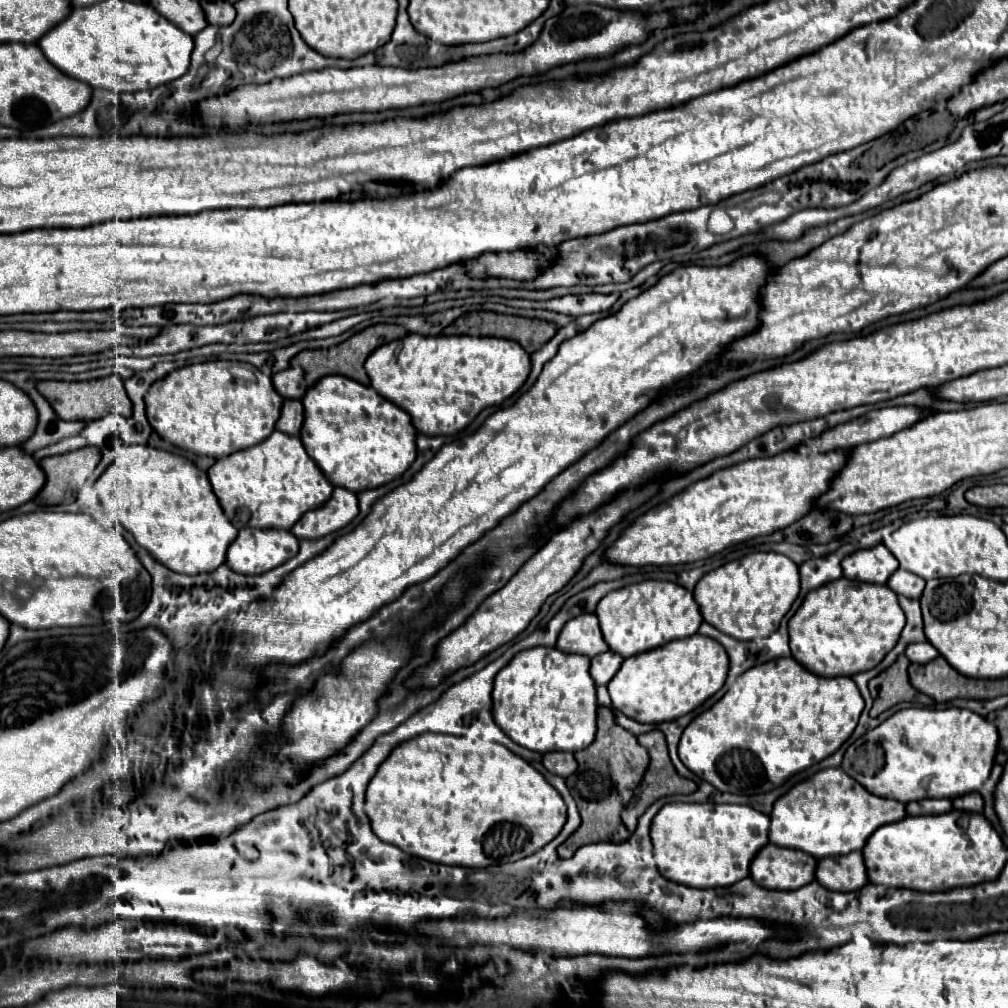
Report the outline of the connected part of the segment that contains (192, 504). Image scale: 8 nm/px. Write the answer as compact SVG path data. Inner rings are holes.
M148 445L122 447L114 463L96 481L96 493L106 517L118 521L126 531L132 533L140 547L144 547L158 563L176 573L198 575L214 571L224 563L226 549L238 535L236 527L232 527L232 523L226 519L218 499L214 497L208 475L204 471L200 471L184 457L152 449Z

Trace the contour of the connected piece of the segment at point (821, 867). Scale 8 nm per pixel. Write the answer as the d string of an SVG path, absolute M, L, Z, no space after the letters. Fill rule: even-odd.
M862 851L854 855L838 855L838 859L820 859L816 865L816 881L830 891L856 891L868 883Z

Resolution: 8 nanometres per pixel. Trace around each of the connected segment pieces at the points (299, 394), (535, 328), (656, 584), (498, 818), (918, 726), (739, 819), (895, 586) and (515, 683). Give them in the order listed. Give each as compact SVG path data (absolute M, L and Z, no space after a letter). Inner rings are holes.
M284 369L272 377L272 383L282 399L302 399L308 383L304 381L302 371L298 369Z
M480 313L480 327L474 327L472 333L512 339L520 343L526 353L534 353L554 337L556 325L524 317L508 317L508 315L498 317L496 313Z
M646 579L612 591L598 603L596 615L600 619L600 629L608 647L624 657L650 651L674 639L690 637L698 631L702 623L698 603L688 589L672 581L654 579Z
M436 733L418 735L410 741L404 741L398 747L394 747L394 751L386 757L386 761L378 767L378 773L368 783L364 811L370 817L372 831L382 841L392 843L392 845L400 847L402 851L416 855L416 857L424 857L424 859L430 859L436 863L446 863L446 865L462 865L462 867L490 867L490 865L504 865L504 863L514 863L518 859L524 859L524 857L536 853L538 849L542 849L546 843L550 843L562 831L562 827L566 823L566 803L564 803L562 795L558 795L558 791L554 787L550 787L550 783L546 783L546 779L522 757L514 755L510 749L506 749L504 745L498 745L494 741L486 741L486 739L470 741L466 737L436 735Z
M900 709L876 729L856 739L844 753L840 769L856 779L866 791L878 797L894 799L900 803L922 799L954 799L968 791L976 791L990 775L996 755L998 733L996 727L968 709Z
M666 803L650 825L658 871L690 887L728 887L748 877L748 865L768 843L770 817L748 805L716 803Z
M898 569L890 579L888 579L888 587L898 593L898 595L904 595L904 597L910 597L910 599L918 599L922 595L922 589L924 589L924 579L914 575L914 573L908 573L904 569Z
M532 647L526 651L520 651L494 679L494 691L492 691L492 715L498 727L518 745L548 753L548 751L570 751L576 753L580 749L586 749L596 735L596 685L594 679L588 673L590 659L578 653L564 653L556 647Z

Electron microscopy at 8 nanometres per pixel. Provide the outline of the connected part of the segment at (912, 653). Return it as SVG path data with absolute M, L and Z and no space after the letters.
M928 641L926 643L910 643L906 647L906 657L912 661L912 663L928 663L928 661L934 661L940 653L936 651L936 647L932 647Z

